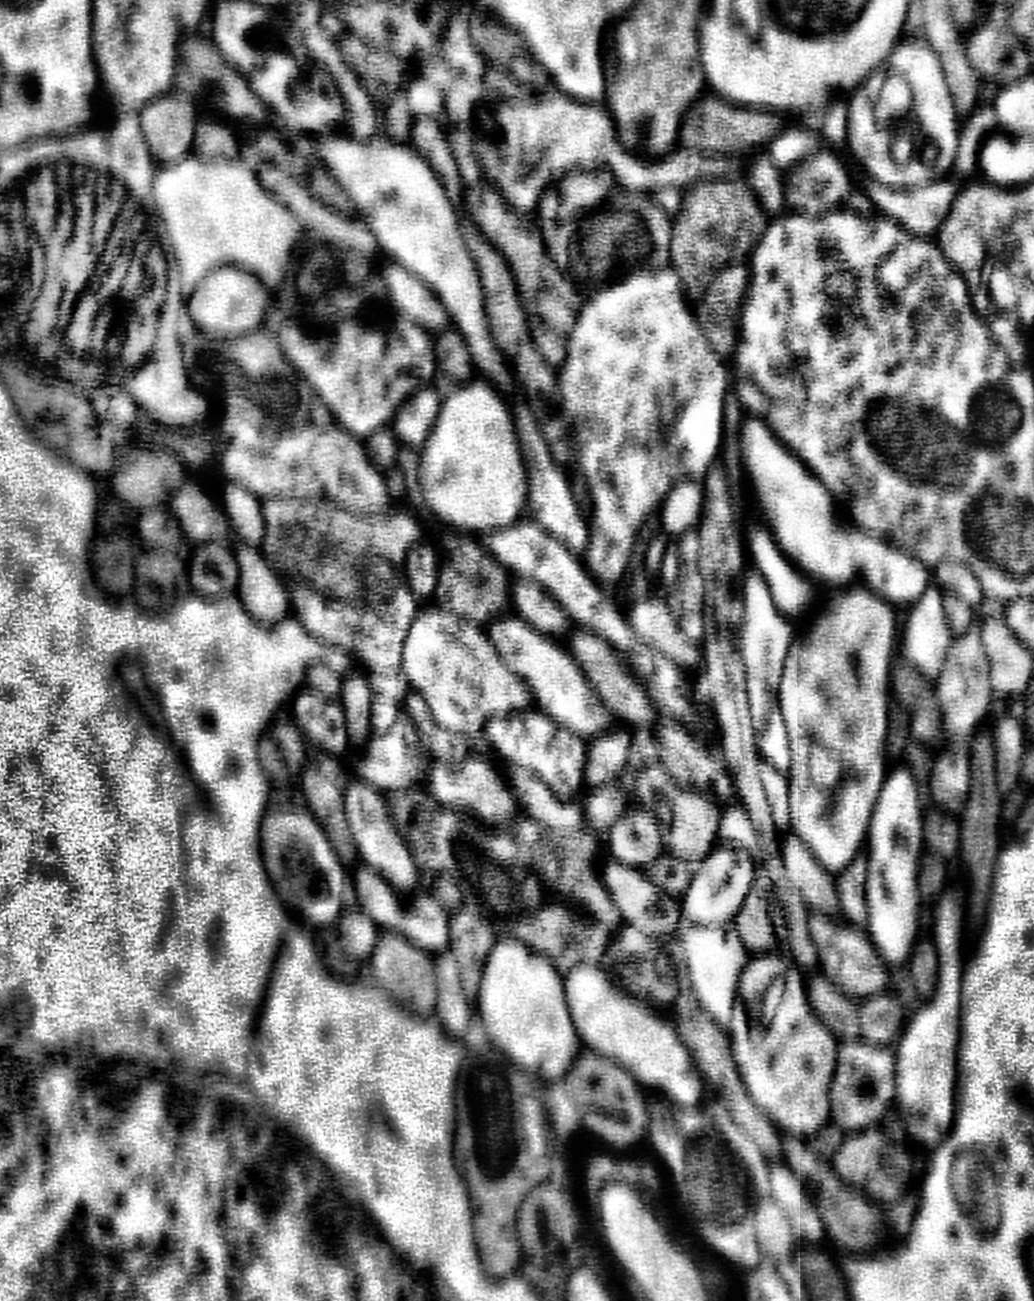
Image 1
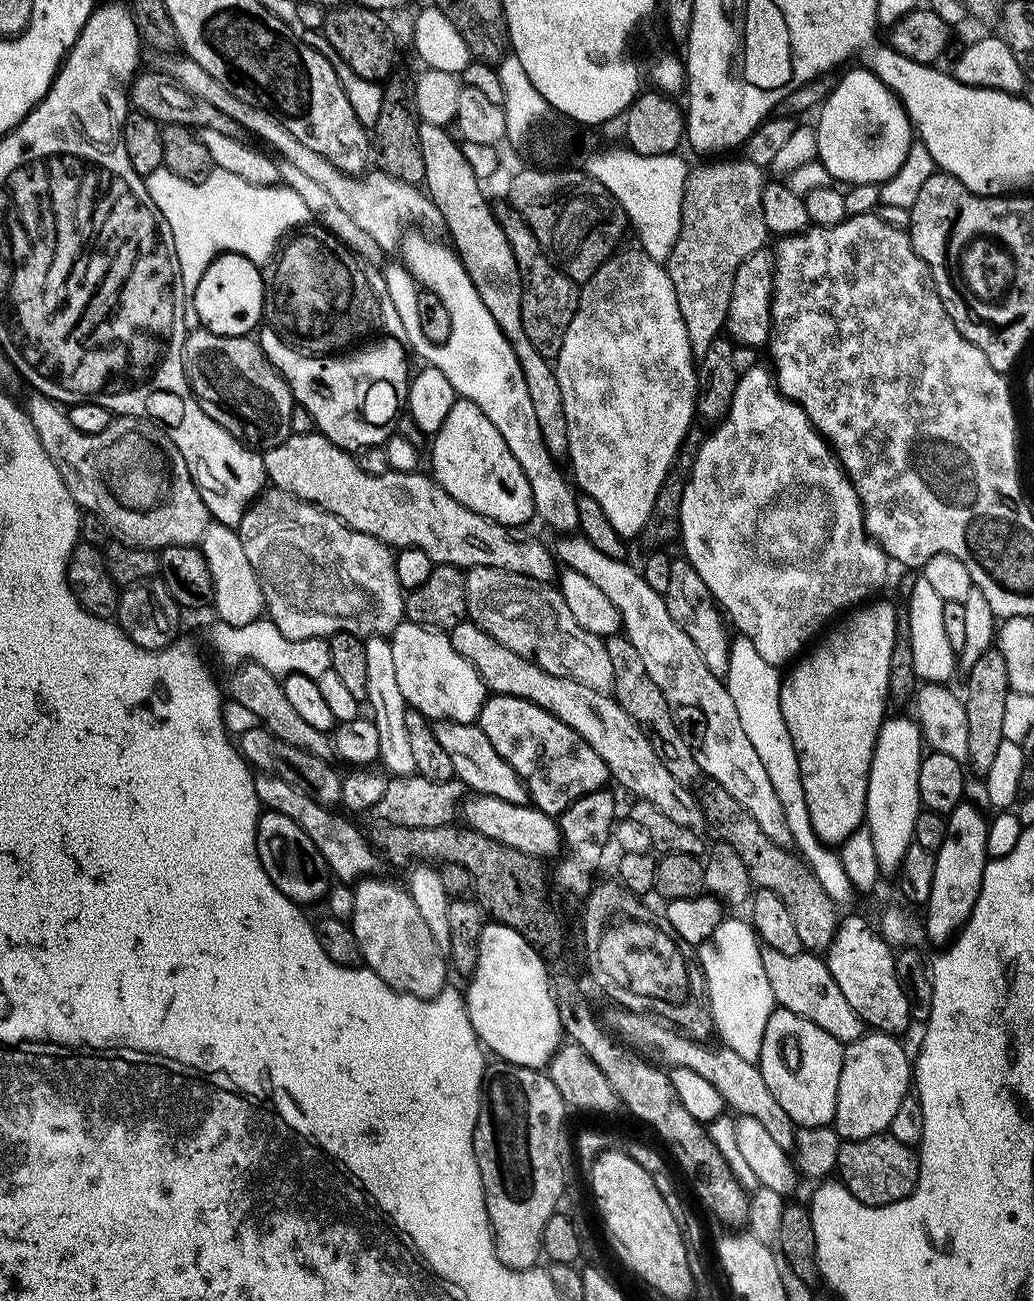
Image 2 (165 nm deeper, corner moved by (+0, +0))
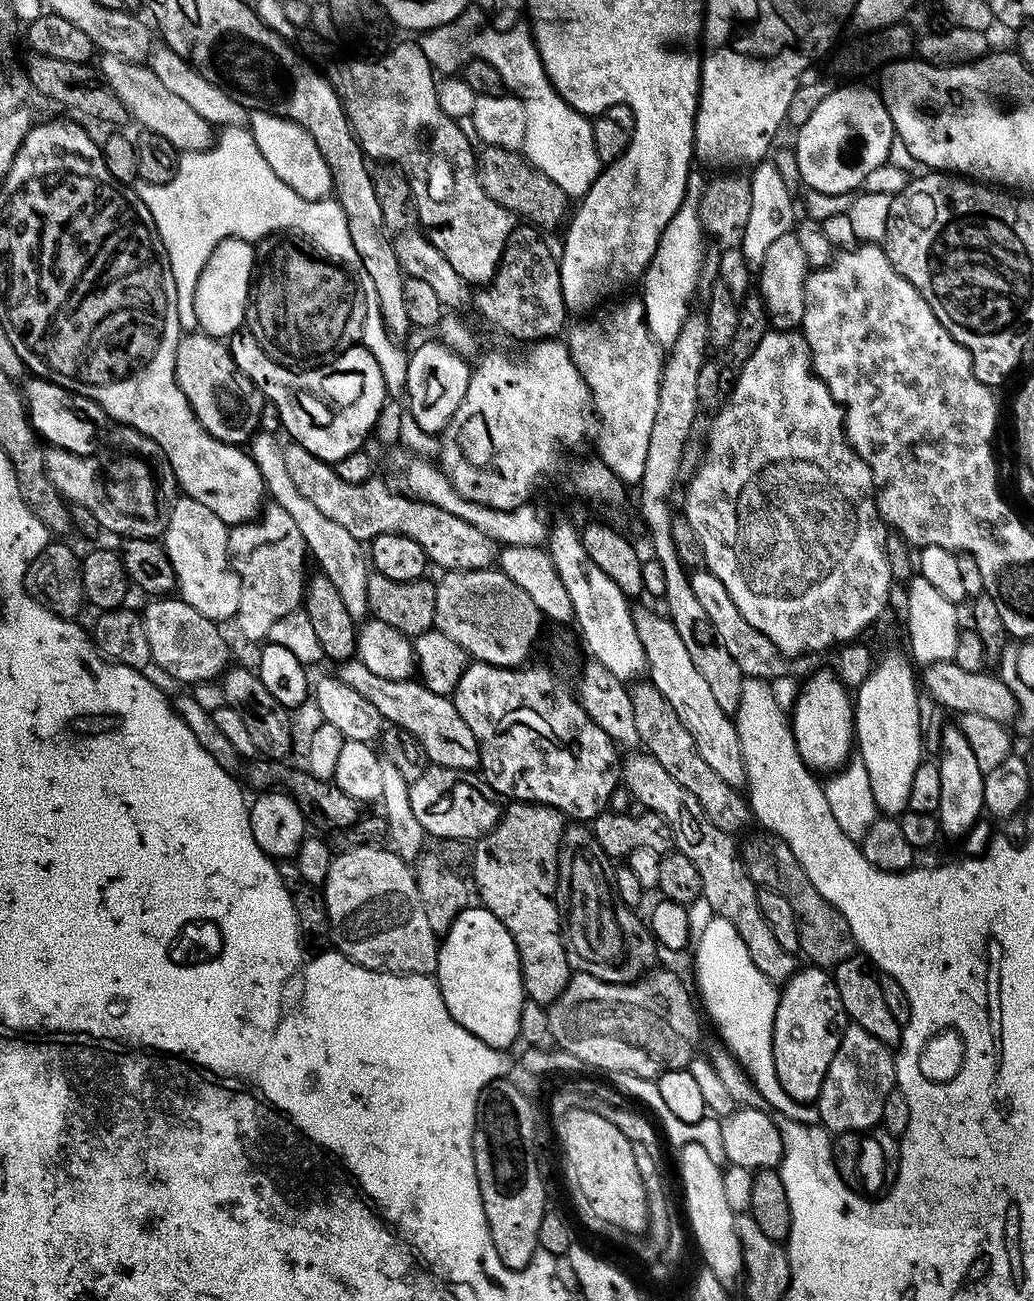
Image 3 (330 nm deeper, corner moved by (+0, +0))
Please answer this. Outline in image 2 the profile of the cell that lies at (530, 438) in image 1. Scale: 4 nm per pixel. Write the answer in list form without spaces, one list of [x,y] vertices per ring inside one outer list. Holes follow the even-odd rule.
[[[568,534],[557,540],[560,541],[557,542],[556,548],[554,544],[554,552],[559,563],[561,560],[561,565],[565,569],[573,568],[578,574],[594,582],[594,585],[598,586],[617,608],[623,624],[623,635],[628,637],[634,650],[638,650],[638,658],[642,658],[646,674],[654,678],[654,686],[662,690],[672,715],[676,718],[676,725],[682,738],[692,747],[694,762],[698,762],[701,773],[707,779],[718,782],[726,790],[726,794],[731,794],[734,802],[741,804],[754,818],[754,822],[762,826],[766,838],[785,846],[791,845],[792,835],[790,826],[786,826],[786,818],[782,814],[782,802],[778,802],[778,794],[774,794],[774,785],[770,783],[770,778],[766,774],[766,766],[762,766],[762,758],[758,758],[754,746],[750,746],[750,738],[746,738],[746,730],[742,730],[742,721],[738,719],[738,706],[734,706],[734,698],[730,698],[727,683],[721,677],[710,674],[710,670],[706,670],[706,662],[702,662],[702,654],[698,654],[694,642],[690,642],[690,638],[682,634],[674,618],[670,618],[667,599],[658,590],[646,586],[643,575],[637,569],[635,572],[630,565],[623,564],[625,562],[623,559],[602,554],[602,550],[590,546],[586,537]]]

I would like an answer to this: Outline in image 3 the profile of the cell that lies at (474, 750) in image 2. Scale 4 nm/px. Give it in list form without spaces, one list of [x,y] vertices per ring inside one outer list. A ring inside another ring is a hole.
[[[358,658],[345,660],[339,665],[338,675],[350,690],[358,690],[378,714],[391,727],[406,730],[426,750],[429,761],[441,768],[462,768],[472,770],[480,763],[480,747],[466,722],[458,714],[456,707],[452,705],[447,696],[434,694],[425,688],[419,679],[409,678],[407,680],[391,680],[390,678],[378,678]]]

